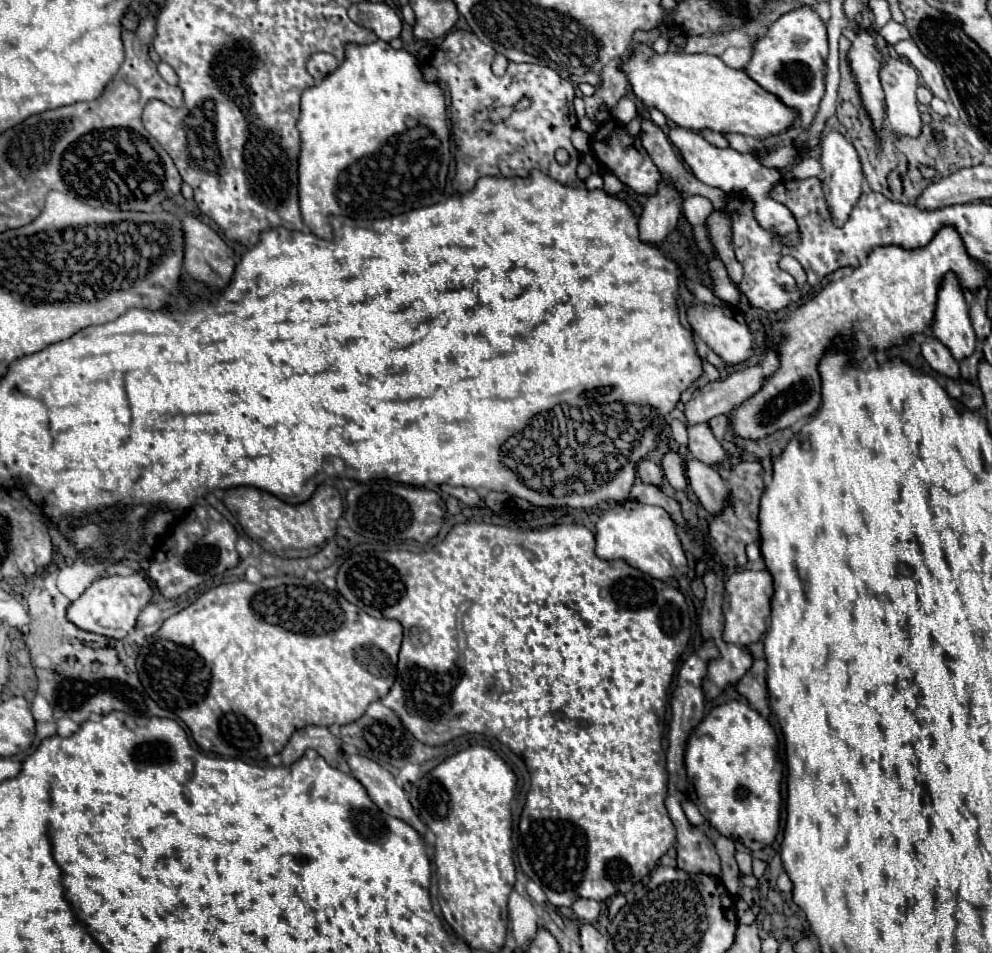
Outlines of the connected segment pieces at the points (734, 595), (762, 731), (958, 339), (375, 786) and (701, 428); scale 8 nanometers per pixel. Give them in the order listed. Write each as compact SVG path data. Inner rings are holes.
M745 569L745 571L733 573L731 581L729 579L725 581L725 591L723 591L723 615L725 615L723 639L727 643L745 645L745 647L759 641L759 637L767 629L767 615L771 611L771 605L769 605L771 595L773 595L773 577L769 575L769 571ZM729 591L731 591L731 615L729 615Z
M729 701L715 707L703 723L699 723L697 731L691 733L685 751L685 769L687 777L695 787L695 805L703 813L703 817L727 839L743 845L751 851L751 847L767 847L775 841L779 831L779 807L781 807L781 777L783 767L775 753L777 737L767 719L741 701Z
M953 273L945 277L939 289L933 337L939 339L957 361L963 361L975 351L975 331L971 327L969 309L963 297L963 289Z
M351 755L351 773L357 781L363 783L371 801L387 815L397 817L411 825L419 835L425 837L427 827L413 811L405 791L395 783L395 777L383 769L379 763L365 759L361 755Z
M699 423L689 427L689 453L705 465L717 465L725 459L725 449L715 439L713 431L707 423Z

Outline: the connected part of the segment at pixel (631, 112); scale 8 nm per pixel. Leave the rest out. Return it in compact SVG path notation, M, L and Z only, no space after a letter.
M625 95L625 97L611 109L611 117L627 125L627 123L635 117L635 111L637 111L637 109L635 109L635 103Z

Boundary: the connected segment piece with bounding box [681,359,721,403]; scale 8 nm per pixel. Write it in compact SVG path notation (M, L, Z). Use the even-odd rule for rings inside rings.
M703 359L703 369L705 369L705 373L703 373L703 375L701 375L701 377L699 377L699 379L697 379L697 381L695 381L695 383L693 383L693 385L691 385L683 395L681 395L681 397L683 397L683 399L681 399L683 403L685 403L685 397L691 397L695 389L703 387L703 385L705 385L705 383L709 383L709 381L719 381L719 379L721 379L719 371L717 371L709 361L705 361L705 359Z

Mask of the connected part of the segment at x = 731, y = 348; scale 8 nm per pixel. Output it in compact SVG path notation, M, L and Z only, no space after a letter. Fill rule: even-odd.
M691 305L687 309L689 323L697 337L701 337L725 363L737 365L753 355L753 335L743 321L743 317L733 307L711 307L711 305Z

